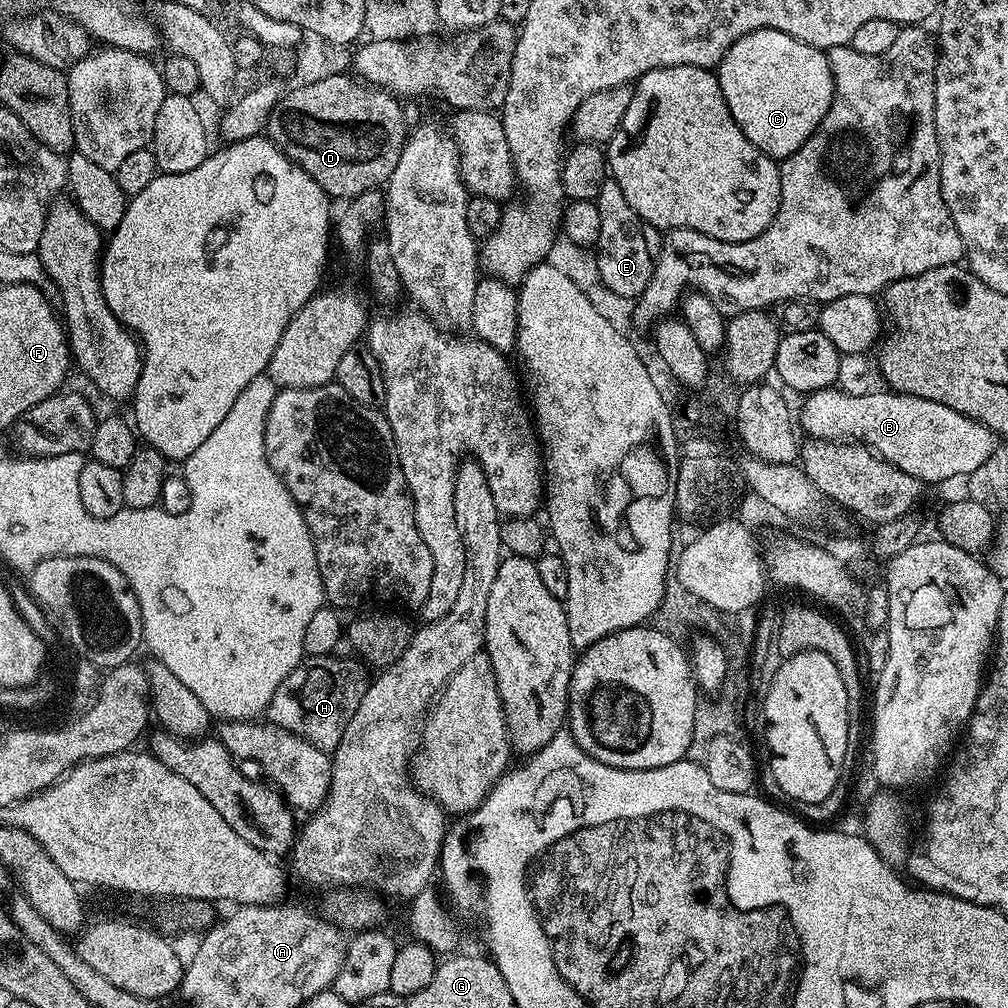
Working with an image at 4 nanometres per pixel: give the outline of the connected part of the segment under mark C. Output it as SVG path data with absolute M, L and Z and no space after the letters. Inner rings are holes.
M769 28L754 30L738 38L738 42L734 42L720 60L718 75L722 98L726 98L726 106L734 122L738 122L742 134L746 134L746 138L750 138L750 142L754 142L758 150L762 150L777 162L794 154L804 145L806 138L815 134L826 110L830 110L832 95L836 92L832 67L821 49L795 40L790 34Z

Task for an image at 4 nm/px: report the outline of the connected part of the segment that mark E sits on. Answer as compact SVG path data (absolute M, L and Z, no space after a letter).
M605 179L595 199L598 214L602 214L602 231L598 234L594 253L602 282L622 298L635 301L650 286L650 278L656 269L656 257L662 243L661 229L646 222L630 202L616 181Z

